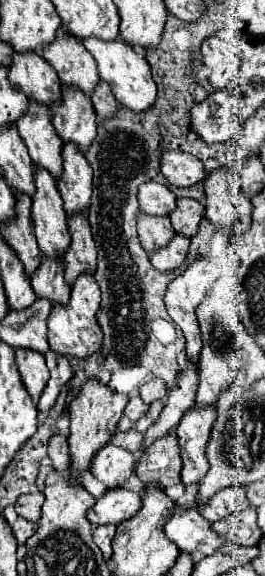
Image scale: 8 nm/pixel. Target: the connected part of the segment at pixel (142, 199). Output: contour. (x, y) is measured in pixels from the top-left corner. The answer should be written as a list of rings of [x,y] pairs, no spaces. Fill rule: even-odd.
[[[148,181],[140,185],[138,191],[140,211],[148,215],[168,215],[176,207],[176,195],[156,181]]]

